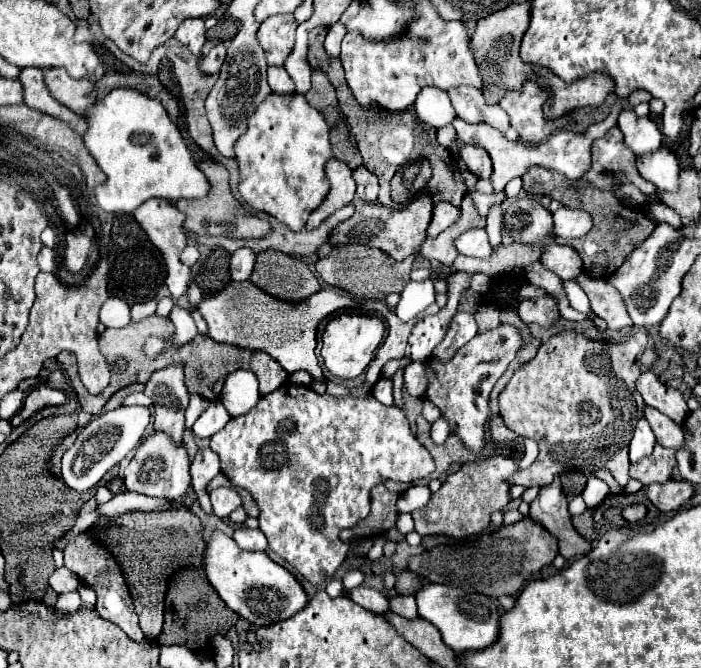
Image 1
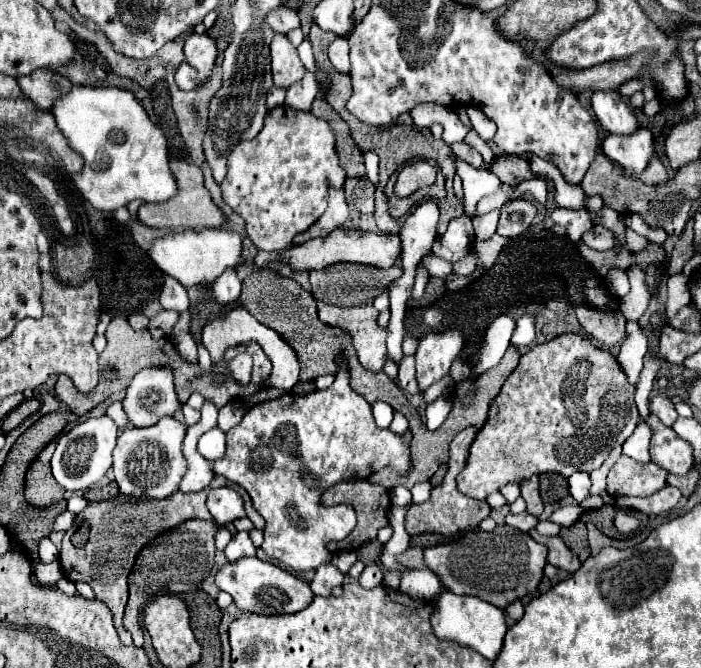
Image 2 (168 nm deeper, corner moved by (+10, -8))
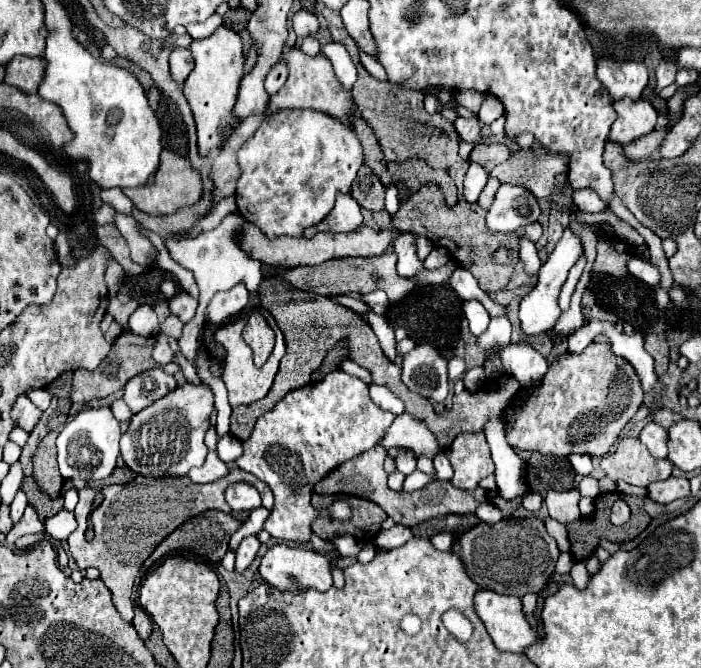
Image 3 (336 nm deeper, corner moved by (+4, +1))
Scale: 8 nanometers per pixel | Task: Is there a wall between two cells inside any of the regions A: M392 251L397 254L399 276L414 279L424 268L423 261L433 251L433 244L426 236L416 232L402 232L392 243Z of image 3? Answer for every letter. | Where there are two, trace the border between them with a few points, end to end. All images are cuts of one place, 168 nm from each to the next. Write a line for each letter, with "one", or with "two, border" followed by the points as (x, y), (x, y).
A: two, border (418, 235), (416, 238), (416, 255), (422, 261)

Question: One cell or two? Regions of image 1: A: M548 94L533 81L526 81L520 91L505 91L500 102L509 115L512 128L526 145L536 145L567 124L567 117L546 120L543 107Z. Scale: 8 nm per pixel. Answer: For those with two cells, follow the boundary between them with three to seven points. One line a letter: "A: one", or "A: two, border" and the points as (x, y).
A: one

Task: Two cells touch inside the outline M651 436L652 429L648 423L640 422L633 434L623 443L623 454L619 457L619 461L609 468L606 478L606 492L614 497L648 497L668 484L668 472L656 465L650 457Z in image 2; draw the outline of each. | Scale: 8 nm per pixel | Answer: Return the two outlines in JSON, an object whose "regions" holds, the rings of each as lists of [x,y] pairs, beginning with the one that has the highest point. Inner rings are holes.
{"regions":[[[[640,422],[633,434],[623,443],[623,454],[634,461],[641,463],[650,463],[650,442],[652,429],[647,422]]],[[[625,454],[618,460],[609,468],[606,478],[606,492],[614,497],[648,497],[668,484],[668,472],[653,460],[641,463]]]]}

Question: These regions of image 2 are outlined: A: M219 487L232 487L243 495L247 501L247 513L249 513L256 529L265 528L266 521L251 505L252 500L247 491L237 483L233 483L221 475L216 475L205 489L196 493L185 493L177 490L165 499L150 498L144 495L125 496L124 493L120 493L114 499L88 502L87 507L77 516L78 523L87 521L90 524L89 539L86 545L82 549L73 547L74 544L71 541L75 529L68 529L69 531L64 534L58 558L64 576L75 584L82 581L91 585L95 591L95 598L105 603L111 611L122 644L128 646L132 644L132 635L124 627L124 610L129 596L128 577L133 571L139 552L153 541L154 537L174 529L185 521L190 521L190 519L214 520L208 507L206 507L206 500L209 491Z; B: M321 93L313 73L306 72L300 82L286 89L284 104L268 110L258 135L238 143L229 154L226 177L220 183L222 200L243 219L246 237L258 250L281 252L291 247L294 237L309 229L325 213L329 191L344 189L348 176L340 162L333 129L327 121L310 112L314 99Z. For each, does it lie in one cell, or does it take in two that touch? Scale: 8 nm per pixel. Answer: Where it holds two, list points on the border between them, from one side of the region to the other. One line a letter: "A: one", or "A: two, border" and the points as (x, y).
A: one
B: two, border (284, 105), (297, 109), (309, 112)

